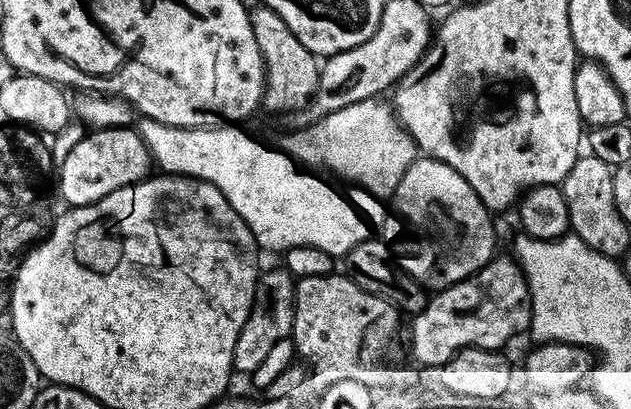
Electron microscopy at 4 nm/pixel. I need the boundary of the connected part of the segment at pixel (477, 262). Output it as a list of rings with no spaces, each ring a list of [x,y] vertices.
[[[415,159],[392,194],[390,215],[396,218],[392,223],[396,236],[390,239],[390,246],[399,266],[429,288],[443,289],[461,283],[494,258],[488,208],[468,182],[442,161]]]

